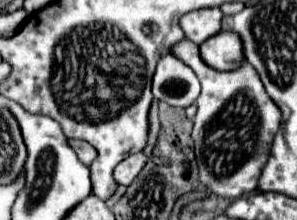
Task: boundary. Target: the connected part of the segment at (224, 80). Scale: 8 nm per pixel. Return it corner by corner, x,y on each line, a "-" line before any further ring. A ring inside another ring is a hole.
178,41
170,53
184,61
200,79
202,91
196,101
198,113
194,117
194,153
200,167
200,181
204,187
220,197
238,199
256,191
260,173
270,157
274,135
280,129
280,109
266,93
256,69
244,59
234,71
212,71
202,63
198,47
192,41

